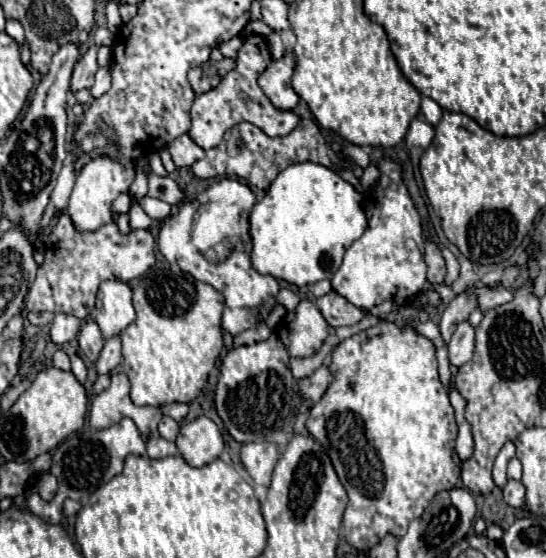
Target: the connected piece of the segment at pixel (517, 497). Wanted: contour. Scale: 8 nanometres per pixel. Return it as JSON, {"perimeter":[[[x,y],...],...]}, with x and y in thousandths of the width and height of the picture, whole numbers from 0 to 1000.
{"perimeter":[[[932,858],[932,866],[921,873],[921,891],[925,891],[929,905],[936,905],[936,909],[958,909],[958,901],[962,901],[958,866]]]}

